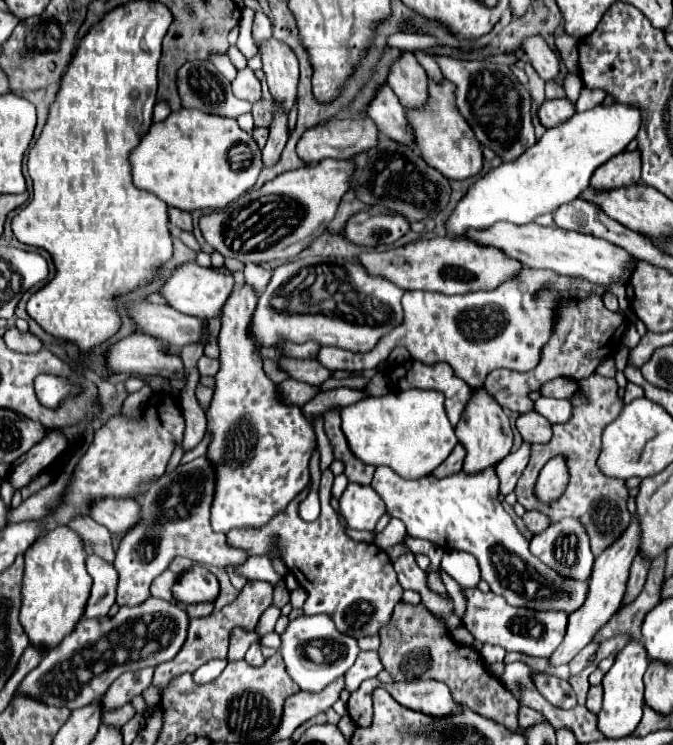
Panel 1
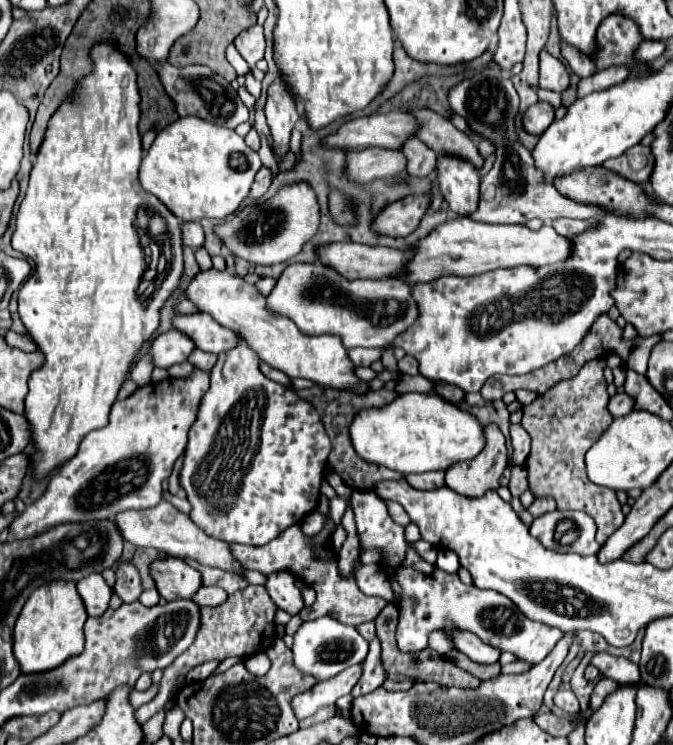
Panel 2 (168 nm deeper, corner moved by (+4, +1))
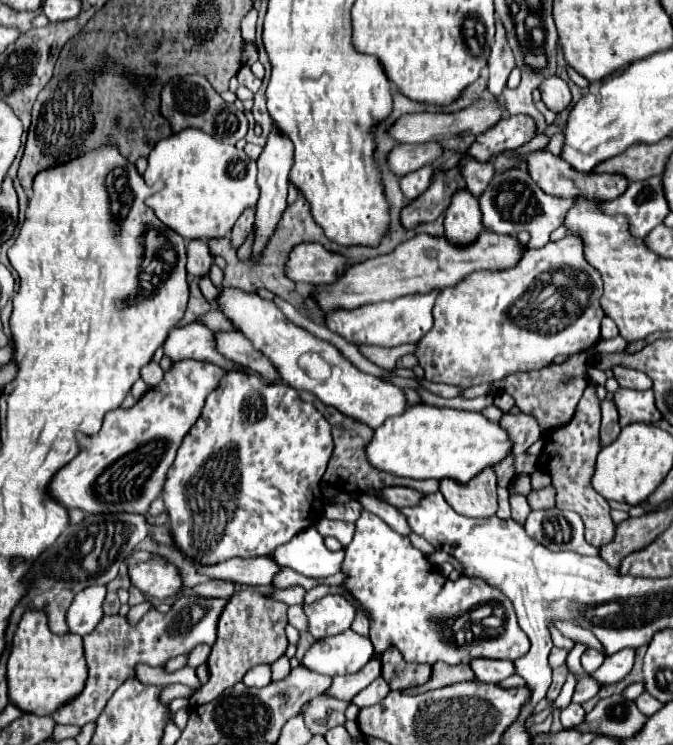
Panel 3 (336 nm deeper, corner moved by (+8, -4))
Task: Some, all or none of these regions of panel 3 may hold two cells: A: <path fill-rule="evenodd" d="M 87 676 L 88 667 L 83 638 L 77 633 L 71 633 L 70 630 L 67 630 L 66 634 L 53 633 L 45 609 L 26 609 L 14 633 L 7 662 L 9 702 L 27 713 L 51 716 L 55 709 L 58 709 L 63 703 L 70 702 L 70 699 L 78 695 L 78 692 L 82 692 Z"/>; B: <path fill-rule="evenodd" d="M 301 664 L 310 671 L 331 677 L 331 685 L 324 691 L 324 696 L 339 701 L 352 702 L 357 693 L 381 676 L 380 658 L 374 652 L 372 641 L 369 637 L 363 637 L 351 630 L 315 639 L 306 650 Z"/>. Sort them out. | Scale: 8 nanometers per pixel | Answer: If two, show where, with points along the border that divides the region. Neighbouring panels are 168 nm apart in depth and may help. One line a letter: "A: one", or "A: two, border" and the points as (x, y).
A: one
B: two, border (375, 656), (372, 656), (355, 672), (337, 675), (332, 678)

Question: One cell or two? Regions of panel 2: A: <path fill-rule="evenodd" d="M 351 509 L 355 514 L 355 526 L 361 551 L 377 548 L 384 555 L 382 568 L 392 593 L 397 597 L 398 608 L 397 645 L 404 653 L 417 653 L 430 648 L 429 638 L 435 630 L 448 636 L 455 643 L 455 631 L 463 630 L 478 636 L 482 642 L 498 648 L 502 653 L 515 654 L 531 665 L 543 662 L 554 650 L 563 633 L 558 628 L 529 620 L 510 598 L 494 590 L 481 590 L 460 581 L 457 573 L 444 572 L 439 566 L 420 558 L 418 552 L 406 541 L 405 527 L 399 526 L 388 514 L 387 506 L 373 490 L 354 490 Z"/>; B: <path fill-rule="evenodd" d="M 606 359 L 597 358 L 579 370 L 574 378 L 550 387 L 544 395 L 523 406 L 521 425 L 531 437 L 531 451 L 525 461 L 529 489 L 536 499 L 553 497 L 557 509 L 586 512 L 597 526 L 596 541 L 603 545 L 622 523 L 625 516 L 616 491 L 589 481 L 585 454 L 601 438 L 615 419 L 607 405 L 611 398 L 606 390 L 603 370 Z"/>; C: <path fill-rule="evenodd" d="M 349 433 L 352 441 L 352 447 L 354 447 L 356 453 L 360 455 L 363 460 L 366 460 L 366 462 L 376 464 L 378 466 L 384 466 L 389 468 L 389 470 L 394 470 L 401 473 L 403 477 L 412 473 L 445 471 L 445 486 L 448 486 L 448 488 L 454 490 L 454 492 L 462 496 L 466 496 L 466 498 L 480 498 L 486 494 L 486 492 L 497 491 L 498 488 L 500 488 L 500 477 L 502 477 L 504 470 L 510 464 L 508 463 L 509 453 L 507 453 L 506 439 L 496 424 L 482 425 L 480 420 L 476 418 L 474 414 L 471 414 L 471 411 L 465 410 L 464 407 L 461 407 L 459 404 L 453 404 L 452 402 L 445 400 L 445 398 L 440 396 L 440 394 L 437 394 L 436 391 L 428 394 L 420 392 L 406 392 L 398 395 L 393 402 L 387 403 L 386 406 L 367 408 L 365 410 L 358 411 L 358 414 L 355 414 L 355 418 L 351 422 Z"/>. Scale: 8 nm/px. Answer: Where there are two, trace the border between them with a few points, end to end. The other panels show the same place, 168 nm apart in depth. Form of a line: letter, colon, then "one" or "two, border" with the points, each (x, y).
A: one
B: one
C: two, border (485, 425), (485, 443), (480, 451), (471, 460), (457, 461), (445, 471)

